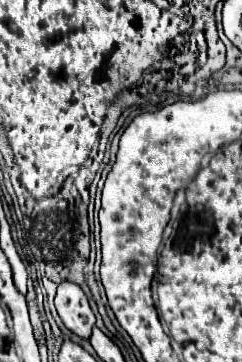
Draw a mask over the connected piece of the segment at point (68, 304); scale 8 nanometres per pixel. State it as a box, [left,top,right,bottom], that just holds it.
[54,282,95,338]

